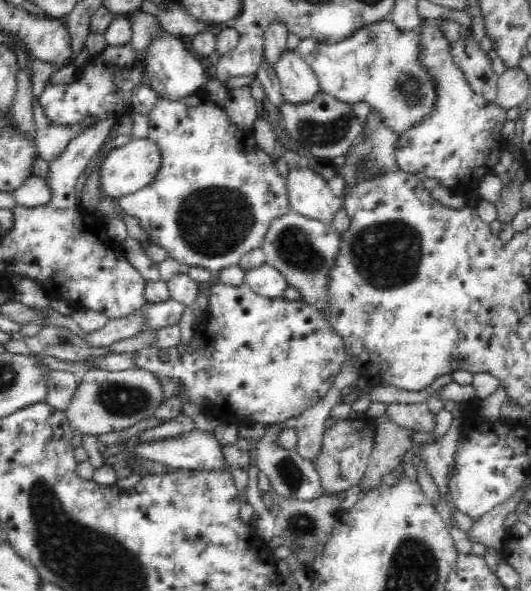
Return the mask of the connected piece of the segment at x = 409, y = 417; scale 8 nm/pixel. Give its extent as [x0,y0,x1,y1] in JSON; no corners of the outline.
[385,402,435,433]

